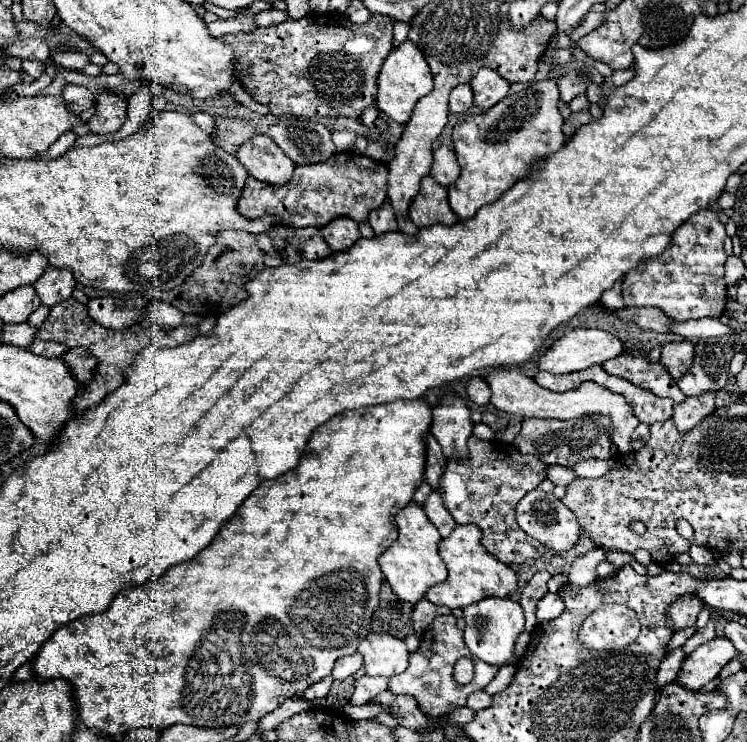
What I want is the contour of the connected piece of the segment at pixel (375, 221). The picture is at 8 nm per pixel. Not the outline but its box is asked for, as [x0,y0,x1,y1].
[368,201,398,235]

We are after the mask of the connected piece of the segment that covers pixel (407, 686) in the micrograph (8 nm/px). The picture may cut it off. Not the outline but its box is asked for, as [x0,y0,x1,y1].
[388,615,498,717]

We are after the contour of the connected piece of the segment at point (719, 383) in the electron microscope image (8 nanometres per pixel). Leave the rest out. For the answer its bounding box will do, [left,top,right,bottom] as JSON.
[678,343,730,397]

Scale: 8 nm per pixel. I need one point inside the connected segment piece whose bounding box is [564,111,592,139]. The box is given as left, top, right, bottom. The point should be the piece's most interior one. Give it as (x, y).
(577, 120)

